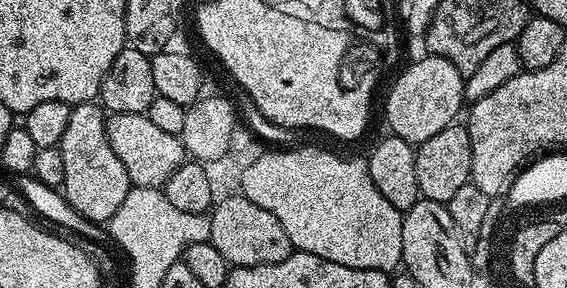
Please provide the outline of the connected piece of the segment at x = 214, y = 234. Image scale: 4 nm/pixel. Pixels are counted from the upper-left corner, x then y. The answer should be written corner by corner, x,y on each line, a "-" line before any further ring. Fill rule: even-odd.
238,195
214,203
209,213
211,219
211,239
213,247
225,255
228,266
257,267
269,263
281,263
292,253
289,235
285,235
285,227
277,223
277,215
265,211
265,207
257,207
249,198

